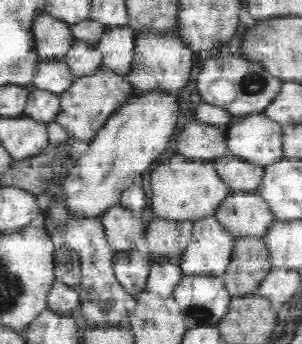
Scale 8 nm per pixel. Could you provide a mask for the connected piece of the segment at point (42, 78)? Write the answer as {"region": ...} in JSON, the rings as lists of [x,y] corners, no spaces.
{"region":[[[41,60],[32,82],[39,90],[60,95],[67,91],[76,79],[64,60]]]}

